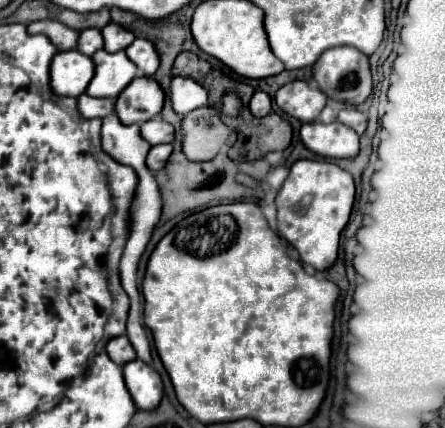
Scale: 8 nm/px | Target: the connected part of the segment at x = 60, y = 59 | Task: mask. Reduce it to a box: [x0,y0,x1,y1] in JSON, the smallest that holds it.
[50,51,94,97]

